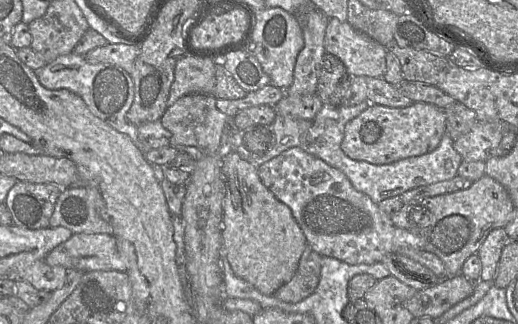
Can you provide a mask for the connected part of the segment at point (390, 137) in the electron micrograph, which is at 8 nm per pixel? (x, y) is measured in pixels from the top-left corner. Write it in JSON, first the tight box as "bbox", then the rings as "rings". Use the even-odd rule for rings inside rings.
{"bbox":[341,102,445,165],"rings":[[[416,102],[407,107],[371,105],[346,125],[341,148],[352,160],[384,165],[432,152],[445,131],[445,112],[433,104]]]}

